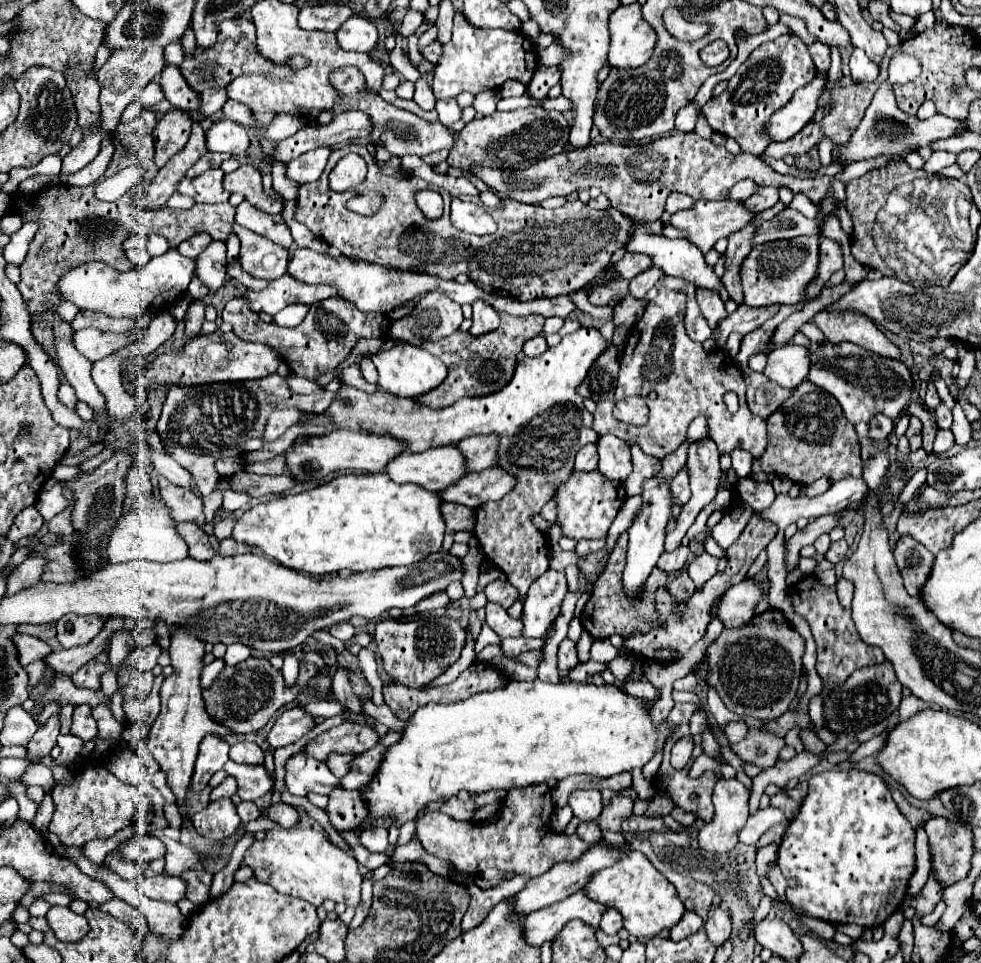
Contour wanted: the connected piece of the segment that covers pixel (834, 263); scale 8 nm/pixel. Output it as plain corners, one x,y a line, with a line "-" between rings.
825,235
819,237
821,239
821,269
817,273
817,281
813,281
813,285
809,285
809,297
815,297
821,293
823,285
829,281
829,277
843,269
843,251
841,251
841,243
835,239
829,239

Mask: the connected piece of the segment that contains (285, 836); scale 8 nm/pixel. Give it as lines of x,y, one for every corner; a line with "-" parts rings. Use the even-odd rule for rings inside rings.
271,829
265,841
257,841
247,849
245,863
255,871
255,877
275,887
279,893
301,897
315,907
325,899
345,903
357,909
361,905
363,875
357,869
355,857
335,847
323,831
315,829

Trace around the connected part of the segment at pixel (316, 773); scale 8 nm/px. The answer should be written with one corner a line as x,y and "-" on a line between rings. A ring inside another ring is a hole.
303,753
293,755
285,767
289,767
291,795
307,795
307,793
329,795
339,783
339,779
329,771
325,763
313,757
305,757

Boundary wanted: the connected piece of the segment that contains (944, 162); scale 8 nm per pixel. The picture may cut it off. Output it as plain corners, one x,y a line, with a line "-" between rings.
933,151
933,155
927,159
927,163
925,163
925,171
927,173
939,173
941,169
945,169
945,167
949,167
949,165
953,165
955,163
955,153
947,153
947,151

